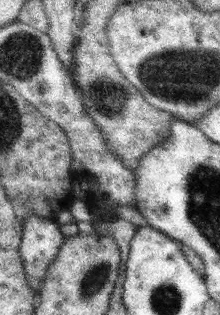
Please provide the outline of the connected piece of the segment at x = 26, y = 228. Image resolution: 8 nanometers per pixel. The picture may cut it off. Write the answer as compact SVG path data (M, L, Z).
M29 214L23 220L19 254L23 259L29 287L33 291L41 291L41 281L45 277L47 265L57 259L57 251L63 239L58 223L49 218Z

